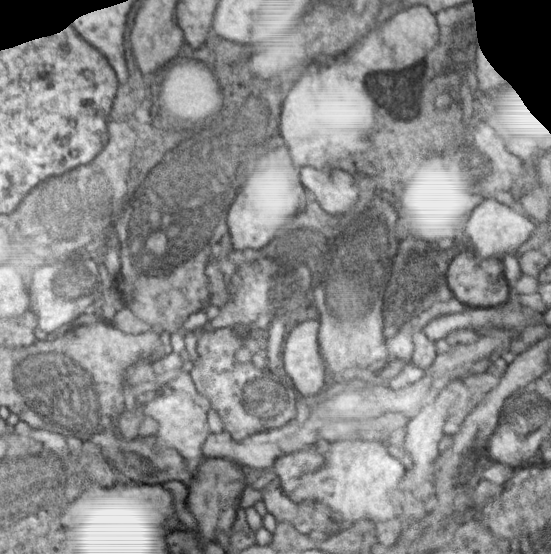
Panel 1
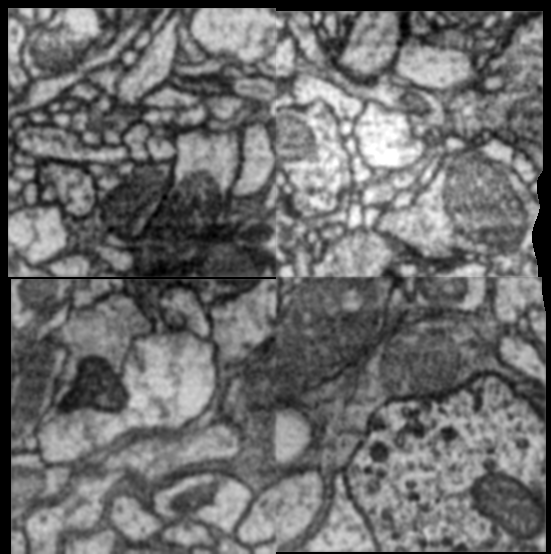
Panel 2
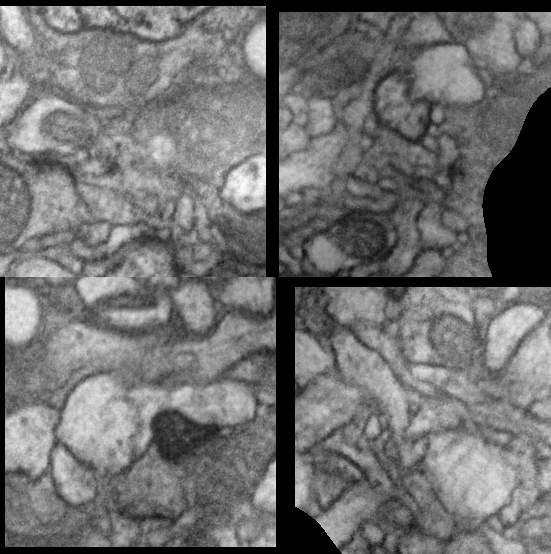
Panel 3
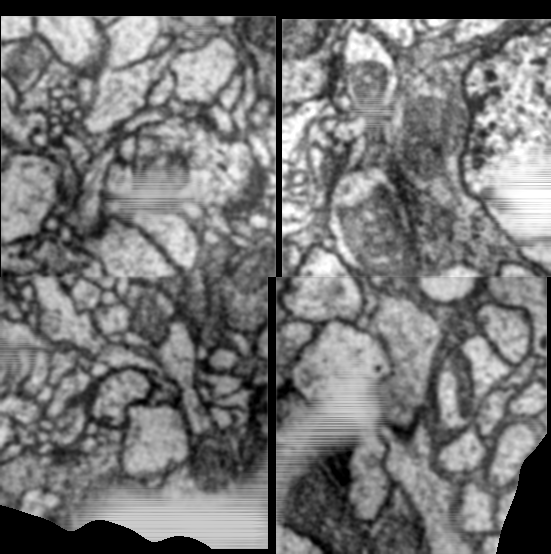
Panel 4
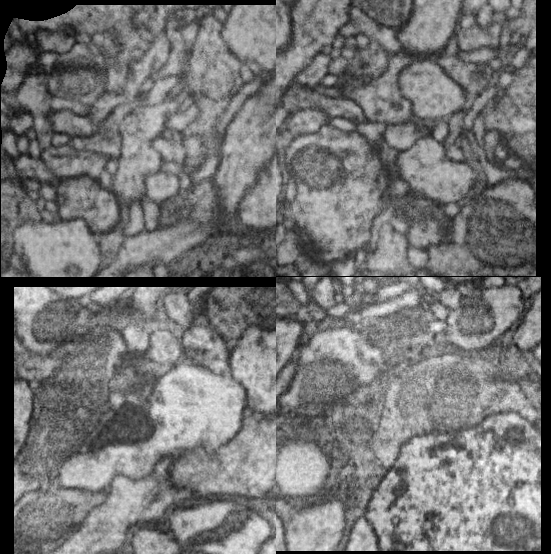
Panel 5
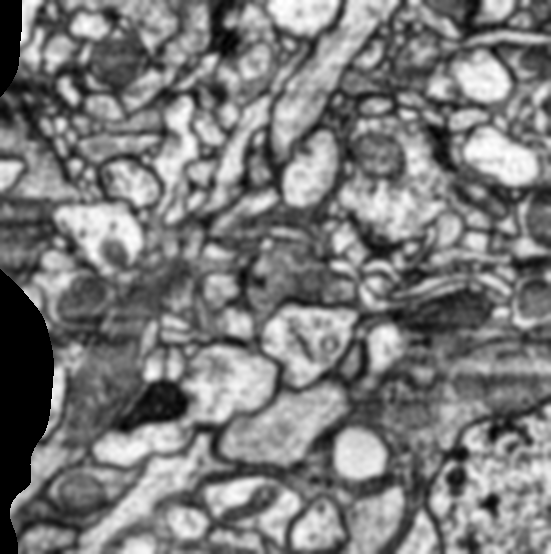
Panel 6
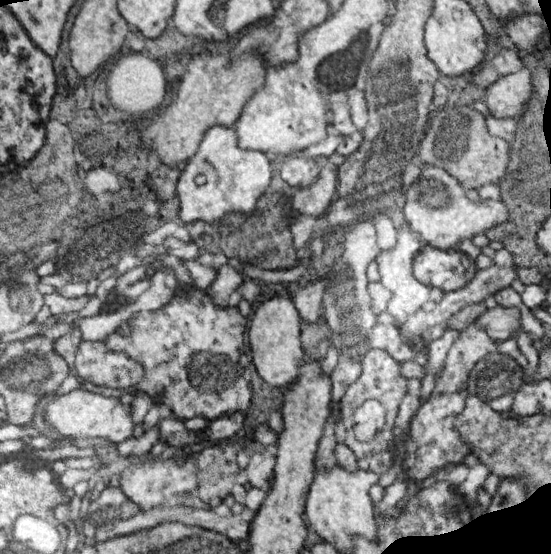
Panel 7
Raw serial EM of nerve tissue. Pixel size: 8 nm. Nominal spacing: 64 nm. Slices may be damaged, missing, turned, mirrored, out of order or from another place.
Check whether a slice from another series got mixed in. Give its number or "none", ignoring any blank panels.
none

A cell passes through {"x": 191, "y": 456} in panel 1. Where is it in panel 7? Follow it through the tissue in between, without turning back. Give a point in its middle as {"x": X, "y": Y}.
{"x": 78, "y": 415}

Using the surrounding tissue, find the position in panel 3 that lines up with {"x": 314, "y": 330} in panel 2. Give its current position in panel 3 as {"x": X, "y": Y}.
{"x": 205, "y": 135}

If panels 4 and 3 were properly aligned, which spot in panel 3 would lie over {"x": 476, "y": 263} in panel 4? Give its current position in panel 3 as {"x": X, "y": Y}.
{"x": 245, "y": 30}

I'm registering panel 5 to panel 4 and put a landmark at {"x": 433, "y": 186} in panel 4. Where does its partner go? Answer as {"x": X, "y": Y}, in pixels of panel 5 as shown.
{"x": 390, "y": 416}

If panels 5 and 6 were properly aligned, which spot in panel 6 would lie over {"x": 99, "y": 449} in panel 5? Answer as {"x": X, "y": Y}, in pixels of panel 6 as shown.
{"x": 131, "y": 428}

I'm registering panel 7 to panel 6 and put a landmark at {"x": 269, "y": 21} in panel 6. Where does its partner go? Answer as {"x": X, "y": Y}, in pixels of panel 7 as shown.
{"x": 365, "y": 463}

